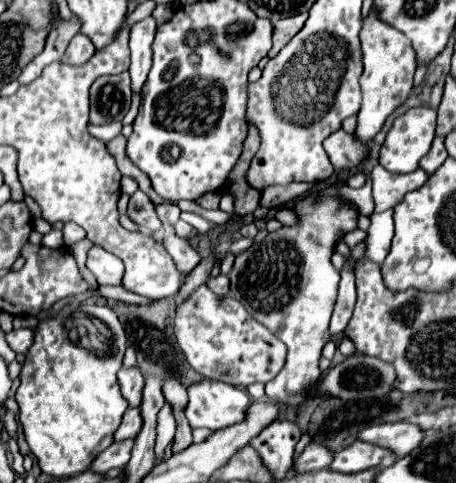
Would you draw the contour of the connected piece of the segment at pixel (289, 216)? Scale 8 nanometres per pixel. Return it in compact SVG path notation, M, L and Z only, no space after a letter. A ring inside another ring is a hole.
M281 208L281 210L277 210L275 218L277 218L279 222L283 222L285 226L295 226L295 224L297 224L297 212L291 210L291 208Z

